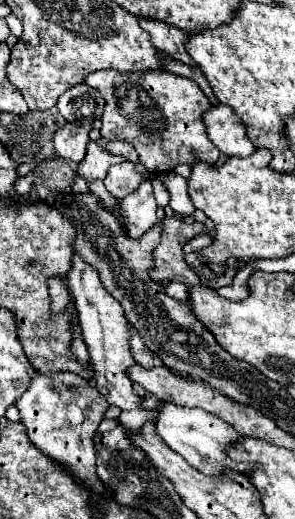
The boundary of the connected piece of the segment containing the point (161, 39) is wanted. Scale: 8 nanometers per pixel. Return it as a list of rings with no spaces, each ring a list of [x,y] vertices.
[[[139,18],[139,26],[149,32],[153,46],[157,46],[159,50],[169,52],[175,60],[193,66],[195,62],[189,58],[189,54],[185,52],[185,38],[187,34],[183,30],[179,30],[173,24],[167,22],[159,22],[159,20],[151,20],[151,18]]]

